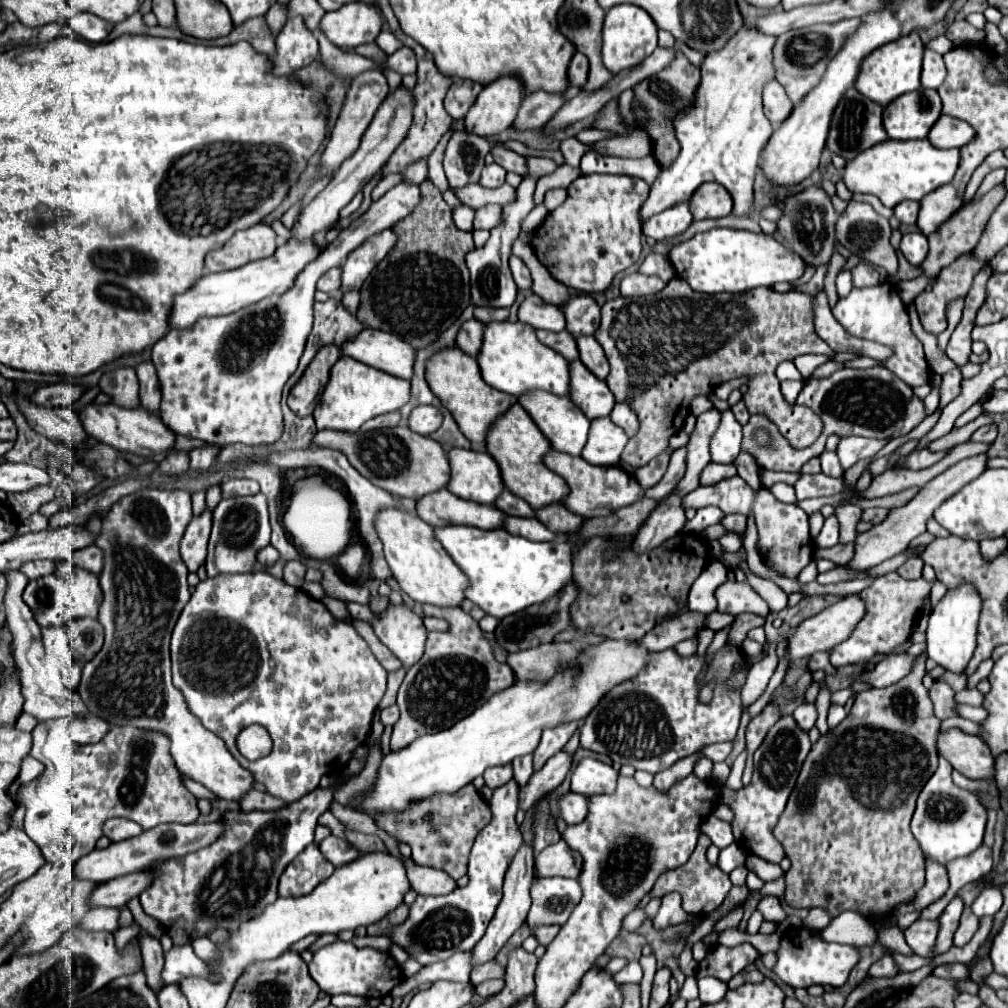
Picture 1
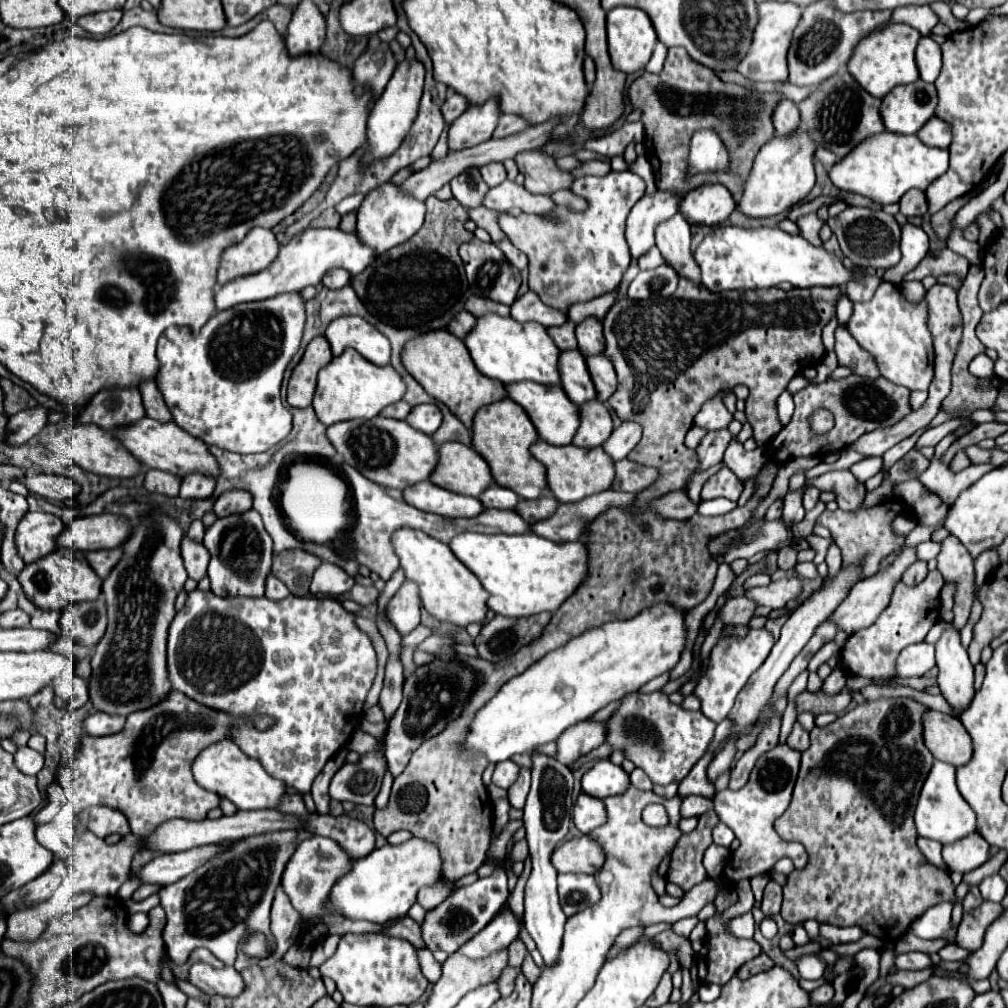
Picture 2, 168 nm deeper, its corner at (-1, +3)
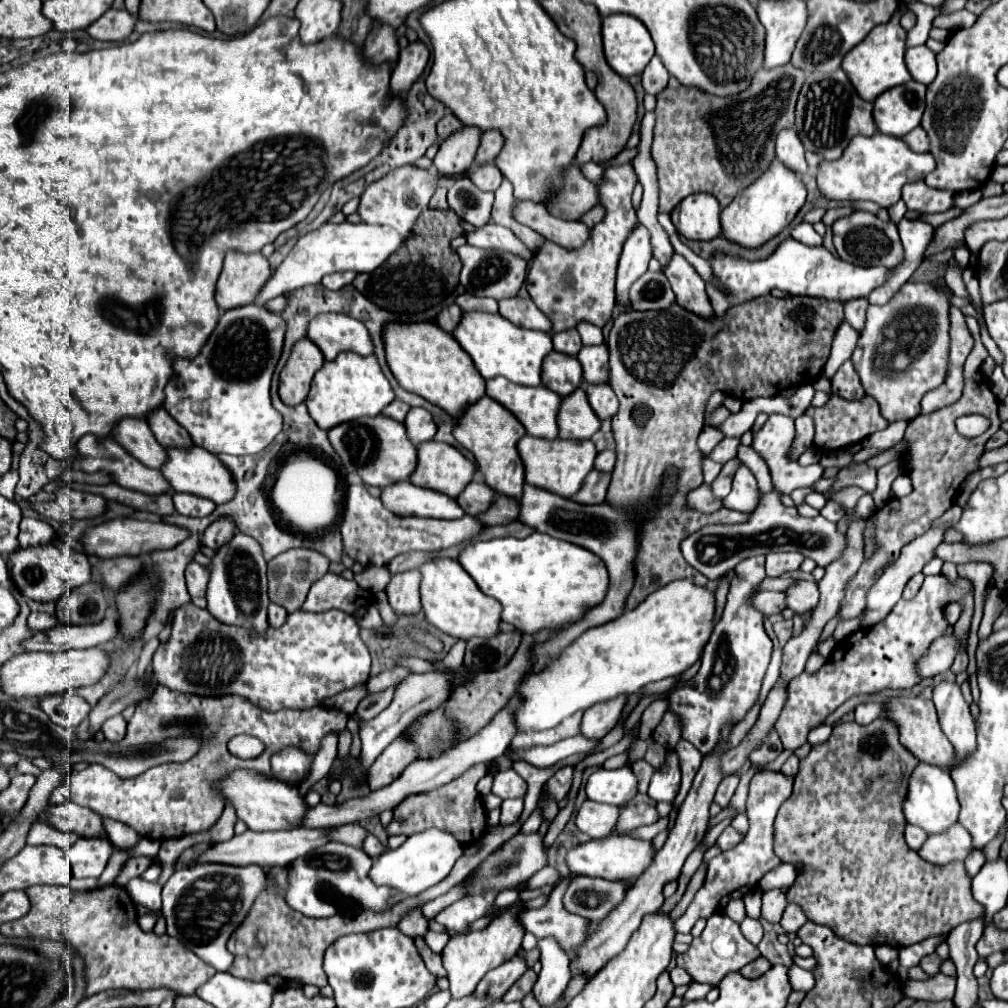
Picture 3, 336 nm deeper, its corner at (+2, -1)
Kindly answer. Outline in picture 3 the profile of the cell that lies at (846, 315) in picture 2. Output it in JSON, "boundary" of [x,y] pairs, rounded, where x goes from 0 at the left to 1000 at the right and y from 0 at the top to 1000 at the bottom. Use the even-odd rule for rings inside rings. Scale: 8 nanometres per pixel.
{"boundary":[[[835,318],[827,330],[825,350],[817,362],[817,374],[823,376],[829,370],[831,362],[835,362],[839,356],[843,356],[847,344],[849,344],[849,338],[851,338],[851,328],[841,318]]]}

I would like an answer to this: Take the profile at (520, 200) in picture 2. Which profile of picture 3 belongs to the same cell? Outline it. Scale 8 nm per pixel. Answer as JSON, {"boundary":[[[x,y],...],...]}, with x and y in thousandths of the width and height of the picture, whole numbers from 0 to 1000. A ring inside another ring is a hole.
{"boundary":[[[512,199],[508,205],[508,215],[536,231],[538,235],[562,245],[571,247],[583,237],[583,225],[575,219],[560,219],[554,215],[548,215],[538,201],[530,199]]]}

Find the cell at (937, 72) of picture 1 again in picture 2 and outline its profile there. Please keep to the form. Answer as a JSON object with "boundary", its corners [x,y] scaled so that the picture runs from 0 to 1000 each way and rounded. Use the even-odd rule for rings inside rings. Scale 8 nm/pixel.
{"boundary":[[[924,37],[912,39],[912,45],[908,49],[908,61],[912,76],[920,82],[926,82],[934,70],[934,47]]]}

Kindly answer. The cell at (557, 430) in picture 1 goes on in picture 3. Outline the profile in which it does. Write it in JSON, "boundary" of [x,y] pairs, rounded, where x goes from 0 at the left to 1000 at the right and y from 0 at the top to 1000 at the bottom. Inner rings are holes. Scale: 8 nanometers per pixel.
{"boundary":[[[490,374],[490,376],[482,378],[482,392],[488,394],[490,398],[494,398],[496,402],[500,402],[504,408],[508,408],[510,414],[520,422],[524,432],[538,434],[538,436],[544,436],[544,438],[554,434],[554,408],[556,408],[558,394],[552,392],[550,388],[546,388],[544,384],[540,384],[540,382],[520,384],[520,382],[506,380],[500,374]]]}

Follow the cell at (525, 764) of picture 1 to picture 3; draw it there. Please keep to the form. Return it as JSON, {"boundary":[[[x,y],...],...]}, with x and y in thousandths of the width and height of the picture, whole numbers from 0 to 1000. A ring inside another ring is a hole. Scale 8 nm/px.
{"boundary":[[[512,791],[512,793],[502,793],[498,797],[498,809],[496,809],[496,816],[498,818],[508,818],[514,814],[516,807],[518,807],[518,801],[520,801],[520,793],[518,791]]]}

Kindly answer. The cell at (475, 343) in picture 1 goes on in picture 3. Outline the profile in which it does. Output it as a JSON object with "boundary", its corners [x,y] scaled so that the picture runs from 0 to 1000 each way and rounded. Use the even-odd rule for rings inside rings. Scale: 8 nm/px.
{"boundary":[[[446,303],[446,305],[442,305],[442,307],[437,309],[433,320],[435,320],[442,330],[448,330],[448,328],[452,326],[452,322],[456,320],[456,316],[458,316],[458,307],[456,307],[454,303]]]}

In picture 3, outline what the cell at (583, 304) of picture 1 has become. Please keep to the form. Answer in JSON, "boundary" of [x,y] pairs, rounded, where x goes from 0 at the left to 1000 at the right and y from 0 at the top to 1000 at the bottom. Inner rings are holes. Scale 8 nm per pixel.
{"boundary":[[[581,342],[575,346],[573,354],[579,366],[579,378],[597,380],[603,378],[603,346],[601,342]]]}

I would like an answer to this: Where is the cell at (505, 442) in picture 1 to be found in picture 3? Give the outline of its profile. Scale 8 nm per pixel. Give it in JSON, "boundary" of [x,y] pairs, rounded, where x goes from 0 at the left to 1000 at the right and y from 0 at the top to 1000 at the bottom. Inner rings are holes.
{"boundary":[[[480,394],[478,398],[472,398],[464,404],[464,408],[458,412],[454,422],[450,424],[452,438],[466,445],[472,453],[474,465],[480,469],[480,477],[484,483],[488,483],[492,489],[504,491],[504,493],[518,493],[520,487],[520,461],[514,453],[512,439],[522,432],[522,426],[518,420],[494,398]]]}

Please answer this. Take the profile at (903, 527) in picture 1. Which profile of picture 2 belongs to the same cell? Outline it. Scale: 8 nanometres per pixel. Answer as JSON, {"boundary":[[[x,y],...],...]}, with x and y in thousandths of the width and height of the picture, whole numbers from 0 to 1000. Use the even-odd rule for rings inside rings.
{"boundary":[[[852,563],[834,564],[834,568],[832,568],[818,584],[809,586],[805,592],[801,592],[801,594],[797,596],[797,600],[795,600],[793,604],[789,604],[789,606],[785,608],[785,612],[781,614],[781,618],[779,618],[777,624],[775,624],[773,636],[771,636],[771,638],[767,640],[767,644],[765,644],[761,656],[743,672],[741,680],[733,686],[733,689],[731,689],[731,693],[729,693],[729,699],[727,699],[727,703],[725,703],[723,709],[721,709],[721,713],[727,717],[727,721],[725,721],[725,727],[723,727],[723,731],[721,731],[721,737],[717,739],[717,743],[707,751],[707,755],[705,755],[703,761],[701,761],[701,773],[703,773],[705,777],[709,777],[713,769],[717,769],[717,767],[721,767],[721,765],[725,763],[725,757],[727,757],[729,747],[731,747],[731,743],[729,743],[731,731],[733,731],[743,719],[747,719],[747,717],[753,713],[753,707],[755,707],[755,703],[761,699],[761,695],[765,693],[767,684],[769,684],[769,678],[773,676],[773,672],[781,666],[781,662],[785,660],[785,656],[789,654],[789,650],[791,650],[791,648],[797,644],[797,640],[803,636],[803,632],[807,630],[809,622],[814,620],[818,614],[824,612],[824,608],[826,608],[826,606],[830,604],[830,600],[838,594],[838,590],[840,590],[842,584],[850,578],[850,574],[852,574]]]}

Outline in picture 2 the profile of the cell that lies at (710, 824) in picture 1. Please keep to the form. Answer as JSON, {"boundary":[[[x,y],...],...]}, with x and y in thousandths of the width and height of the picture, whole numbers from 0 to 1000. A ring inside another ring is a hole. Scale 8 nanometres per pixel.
{"boundary":[[[713,816],[713,818],[707,822],[707,834],[709,834],[711,838],[723,840],[723,838],[727,836],[727,832],[729,832],[729,828],[727,828],[727,824],[725,824],[719,816]]]}

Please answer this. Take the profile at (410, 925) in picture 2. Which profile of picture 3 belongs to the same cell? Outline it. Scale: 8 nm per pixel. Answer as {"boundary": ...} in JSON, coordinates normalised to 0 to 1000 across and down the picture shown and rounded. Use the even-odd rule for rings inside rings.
{"boundary":[[[411,930],[411,936],[413,936],[413,939],[415,939],[415,943],[417,943],[417,947],[419,947],[419,951],[421,951],[423,959],[425,959],[425,963],[427,963],[427,965],[431,965],[431,967],[435,967],[435,969],[440,969],[440,967],[442,967],[442,963],[440,963],[440,959],[438,959],[437,947],[429,945],[429,943],[427,943],[427,939],[421,936],[421,932],[419,932],[419,930]]]}

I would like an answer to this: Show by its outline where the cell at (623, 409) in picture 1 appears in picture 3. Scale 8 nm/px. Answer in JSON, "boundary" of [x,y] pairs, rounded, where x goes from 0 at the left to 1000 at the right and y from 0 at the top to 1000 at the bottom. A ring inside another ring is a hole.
{"boundary":[[[599,445],[593,449],[591,453],[591,465],[597,465],[601,469],[605,469],[611,461],[611,447],[609,445]]]}

